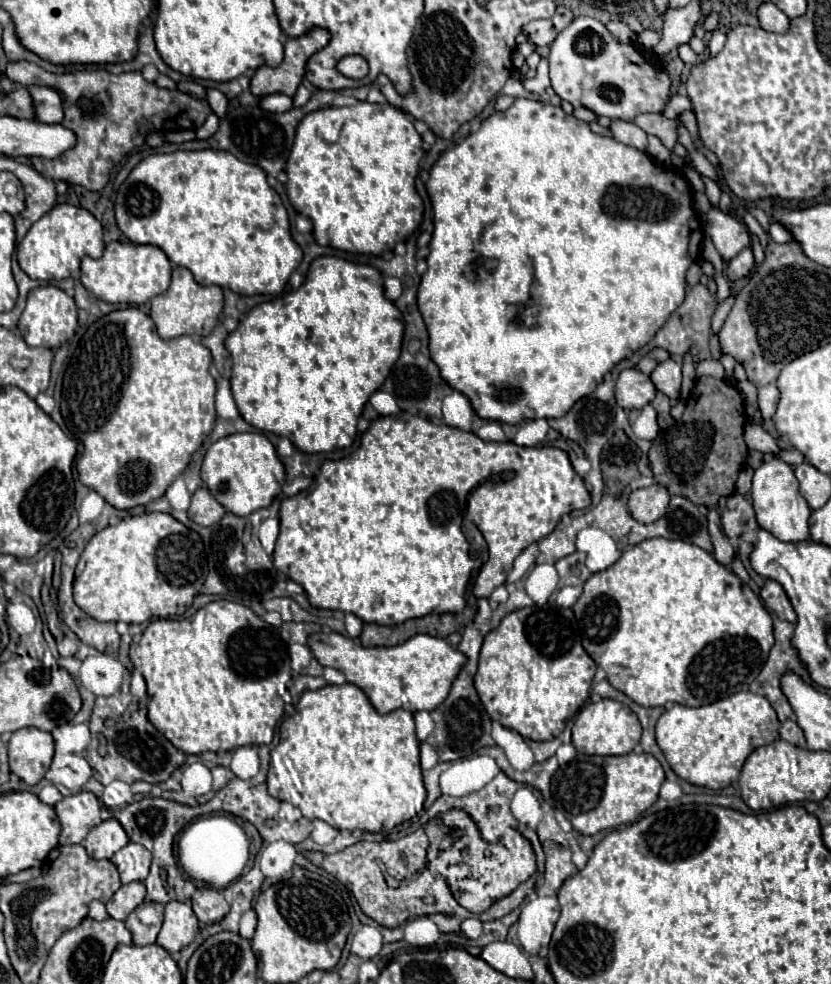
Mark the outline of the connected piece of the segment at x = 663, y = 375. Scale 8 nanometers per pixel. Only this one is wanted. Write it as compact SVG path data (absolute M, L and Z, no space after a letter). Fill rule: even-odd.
M665 360L663 364L659 364L653 372L651 372L651 380L655 384L655 388L663 394L667 394L669 398L679 398L679 390L681 390L681 364L677 364L675 360Z

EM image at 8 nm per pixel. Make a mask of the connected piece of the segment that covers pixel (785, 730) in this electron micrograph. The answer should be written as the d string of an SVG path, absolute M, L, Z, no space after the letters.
M785 720L785 724L781 724L779 728L779 734L783 740L795 744L795 746L805 746L805 736L803 736L803 730L797 726L797 722L793 720Z

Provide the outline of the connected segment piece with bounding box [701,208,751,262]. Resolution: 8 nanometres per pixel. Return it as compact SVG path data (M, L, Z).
M711 208L707 214L701 216L701 224L703 230L711 236L717 252L723 256L725 262L737 256L751 242L747 226L731 218L727 212Z

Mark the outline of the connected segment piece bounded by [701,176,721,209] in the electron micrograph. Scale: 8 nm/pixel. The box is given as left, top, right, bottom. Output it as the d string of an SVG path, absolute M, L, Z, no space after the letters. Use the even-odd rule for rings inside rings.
M701 176L701 178L705 184L705 193L711 205L718 209L719 200L721 196L721 190L718 187L718 184L707 177Z

